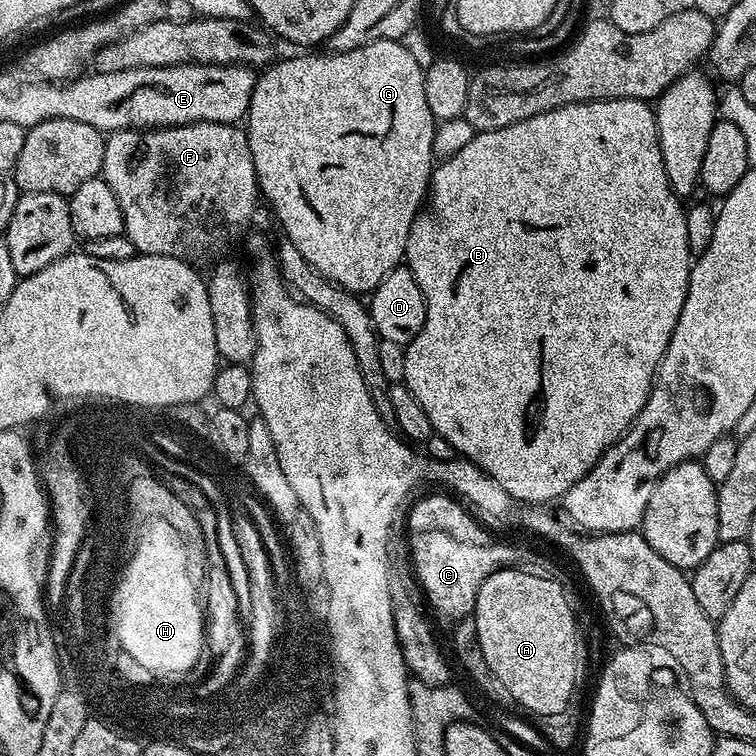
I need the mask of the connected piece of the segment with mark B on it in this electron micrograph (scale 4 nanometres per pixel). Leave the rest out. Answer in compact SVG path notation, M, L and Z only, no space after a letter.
M591 100L585 104L567 104L549 112L534 114L522 122L502 126L498 130L476 132L449 160L444 160L441 164L439 161L433 167L426 210L421 211L420 215L414 218L414 222L410 226L410 238L406 242L406 250L404 251L406 266L414 274L420 289L424 291L426 322L422 326L418 338L411 340L405 347L406 374L402 382L408 387L410 394L414 394L414 398L418 398L418 406L422 406L422 410L426 410L433 433L446 438L446 442L450 442L450 446L454 446L454 450L463 459L474 462L485 474L494 478L494 482L498 482L498 486L502 486L502 490L506 490L506 494L510 494L513 501L520 503L521 500L524 506L544 506L549 503L547 500L559 501L568 493L570 486L574 486L574 482L582 479L596 465L598 458L602 458L610 446L614 446L623 438L624 433L632 427L638 418L642 406L646 406L652 383L656 380L656 371L660 368L660 359L666 354L666 346L674 334L674 326L678 326L678 318L682 314L682 306L686 302L688 279L694 263L692 251L686 242L686 218L684 217L686 208L685 205L680 204L683 204L681 197L673 192L670 182L666 178L662 150L660 149L660 135L656 129L656 113L653 105L643 100Z

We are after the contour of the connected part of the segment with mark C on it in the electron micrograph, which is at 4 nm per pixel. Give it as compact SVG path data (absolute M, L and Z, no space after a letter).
M426 529L417 532L412 540L412 564L416 567L416 576L424 587L424 596L428 604L444 620L459 622L471 617L476 611L478 590L482 582L503 568L519 568L521 564L536 564L535 551L515 548L512 544L491 542L486 546L472 546L460 542L438 529Z

